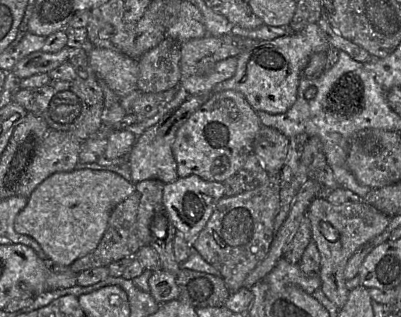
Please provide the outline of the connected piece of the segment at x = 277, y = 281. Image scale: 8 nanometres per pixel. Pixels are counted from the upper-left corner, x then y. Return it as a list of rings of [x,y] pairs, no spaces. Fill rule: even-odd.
[[[281,258],[278,261],[265,280],[269,287],[267,299],[289,286],[298,286],[310,295],[321,287],[321,279],[319,276],[306,276],[300,270],[299,264],[292,264],[285,258]]]

